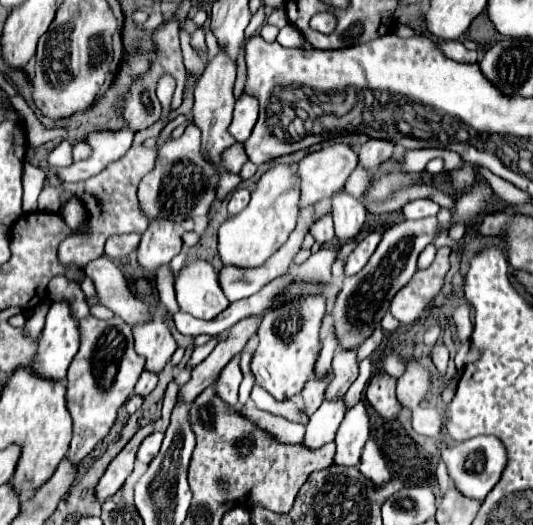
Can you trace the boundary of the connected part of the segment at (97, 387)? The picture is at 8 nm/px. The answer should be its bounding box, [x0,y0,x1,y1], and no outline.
[48,277,142,463]

